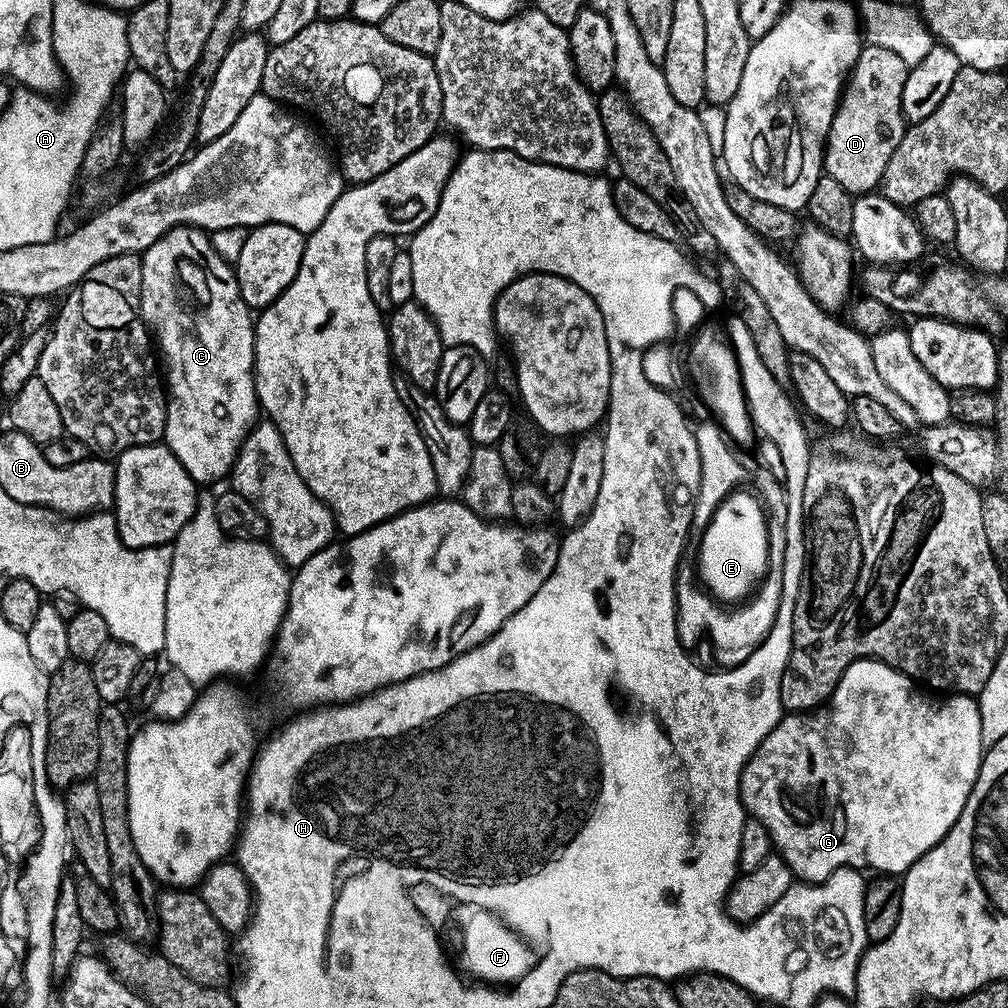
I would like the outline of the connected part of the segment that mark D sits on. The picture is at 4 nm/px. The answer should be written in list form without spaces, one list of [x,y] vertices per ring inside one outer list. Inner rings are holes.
[[[865,43],[860,49],[856,65],[846,77],[846,83],[840,94],[840,103],[836,105],[836,113],[828,131],[828,142],[824,146],[823,171],[834,182],[840,183],[847,192],[868,194],[879,189],[882,174],[886,174],[886,162],[890,162],[890,154],[898,150],[898,142],[902,142],[906,131],[906,121],[900,112],[902,106],[902,86],[906,86],[909,66],[898,58],[892,50],[882,46]]]

